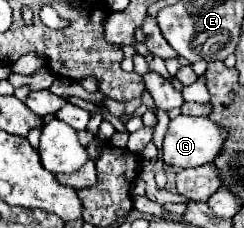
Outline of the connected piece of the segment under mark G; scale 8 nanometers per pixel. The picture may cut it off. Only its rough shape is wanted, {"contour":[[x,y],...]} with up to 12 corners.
{"contour":[[209,117],[169,121],[163,161],[201,167],[223,153],[227,127]]}

